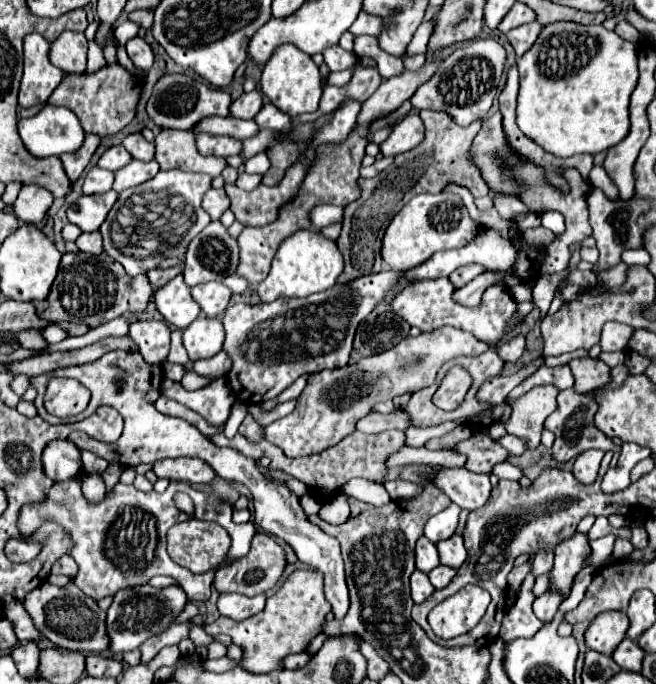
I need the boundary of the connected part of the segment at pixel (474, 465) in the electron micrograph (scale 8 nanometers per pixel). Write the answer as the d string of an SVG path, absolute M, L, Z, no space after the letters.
M482 432L470 436L468 440L462 440L454 444L450 450L468 456L468 466L471 472L490 472L494 464L504 462L508 458L508 452Z

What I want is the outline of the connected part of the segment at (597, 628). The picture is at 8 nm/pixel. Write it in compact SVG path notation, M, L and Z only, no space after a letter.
M602 612L586 630L586 646L610 656L624 640L628 630L628 618L624 612Z

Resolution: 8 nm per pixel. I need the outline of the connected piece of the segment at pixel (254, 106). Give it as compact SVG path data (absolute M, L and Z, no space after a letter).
M254 90L250 94L242 94L238 100L232 102L230 116L248 120L248 118L254 118L260 108L262 108L262 94L258 90Z

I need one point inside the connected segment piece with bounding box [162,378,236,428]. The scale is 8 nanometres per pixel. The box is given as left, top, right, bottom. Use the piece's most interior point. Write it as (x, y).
(213, 402)

